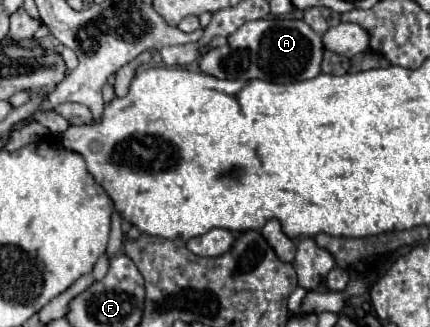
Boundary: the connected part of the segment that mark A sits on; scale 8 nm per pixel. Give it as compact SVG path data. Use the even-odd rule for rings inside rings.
M259 19L247 21L235 33L227 37L225 47L209 49L199 59L199 69L217 79L261 79L271 83L295 83L313 79L321 73L325 47L321 35L317 35L305 21L299 19Z

